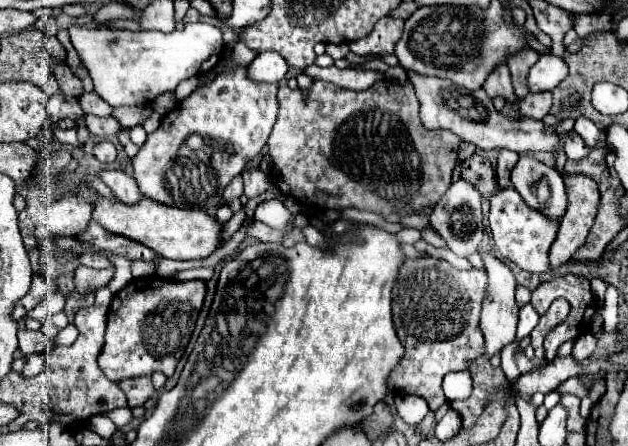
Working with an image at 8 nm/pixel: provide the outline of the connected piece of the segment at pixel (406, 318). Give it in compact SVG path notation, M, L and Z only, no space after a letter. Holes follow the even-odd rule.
M425 256L421 260L407 260L401 266L393 286L393 322L405 346L405 358L389 376L391 392L415 394L437 410L447 402L441 382L447 372L467 370L473 358L483 354L483 334L479 328L481 306L487 294L487 274L483 270L457 270L449 262ZM447 316L465 318L465 330L447 330Z

